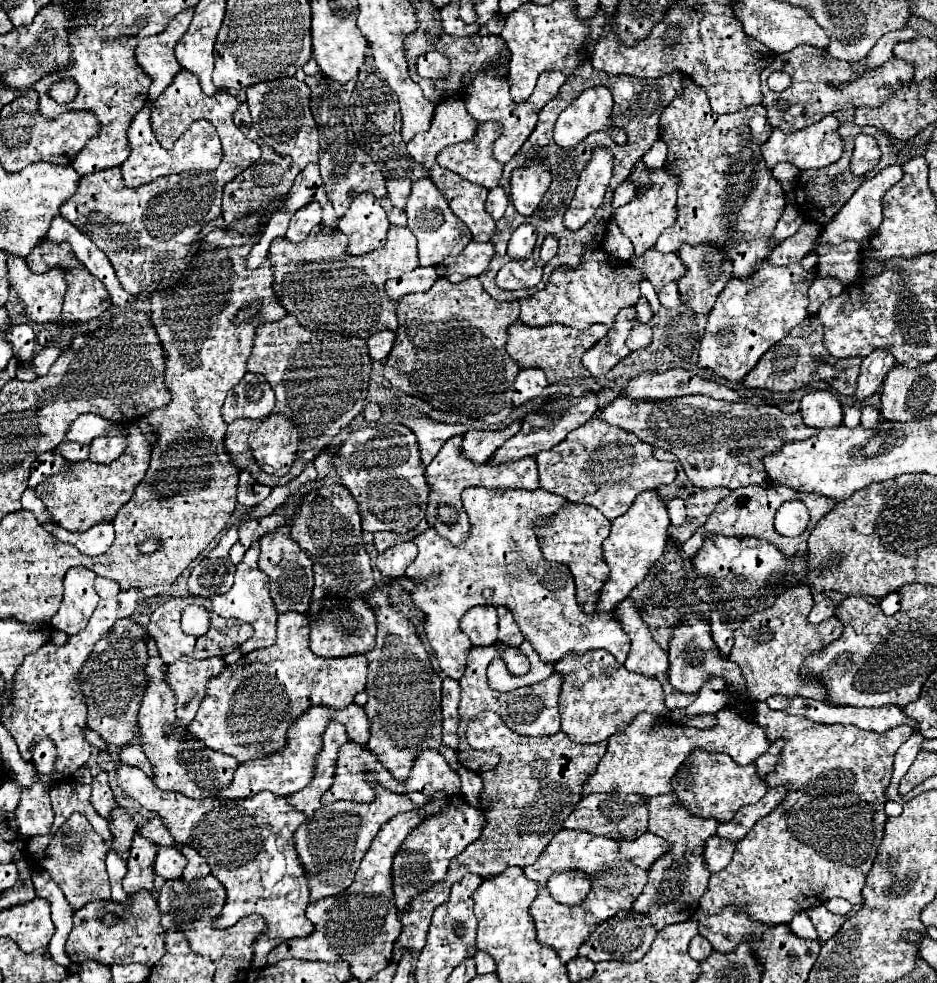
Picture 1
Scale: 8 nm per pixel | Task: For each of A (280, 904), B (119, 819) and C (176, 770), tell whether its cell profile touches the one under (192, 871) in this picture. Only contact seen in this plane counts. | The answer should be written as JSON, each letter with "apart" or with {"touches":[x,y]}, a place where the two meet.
{"A":{"touches":[199,854]},"B":"apart","C":"apart"}

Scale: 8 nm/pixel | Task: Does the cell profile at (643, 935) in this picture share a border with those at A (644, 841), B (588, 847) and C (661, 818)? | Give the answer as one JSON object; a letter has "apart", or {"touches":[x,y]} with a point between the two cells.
{"A":"apart","B":{"touches":[599,925]},"C":{"touches":[648,919]}}

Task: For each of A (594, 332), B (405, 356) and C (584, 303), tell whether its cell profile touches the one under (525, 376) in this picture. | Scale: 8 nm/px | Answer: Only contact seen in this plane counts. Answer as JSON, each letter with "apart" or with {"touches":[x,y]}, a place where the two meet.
{"A":{"touches":[540,369]},"B":{"touches":[512,388]},"C":"apart"}

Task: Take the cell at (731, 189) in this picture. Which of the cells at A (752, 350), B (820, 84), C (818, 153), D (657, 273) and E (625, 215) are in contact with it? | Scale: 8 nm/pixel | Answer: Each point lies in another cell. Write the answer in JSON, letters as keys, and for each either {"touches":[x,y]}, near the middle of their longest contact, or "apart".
{"A":{"touches":[752,272]},"B":{"touches":[766,116]},"C":{"touches":[761,153]},"D":{"touches":[663,252]},"E":{"touches":[675,203]}}

